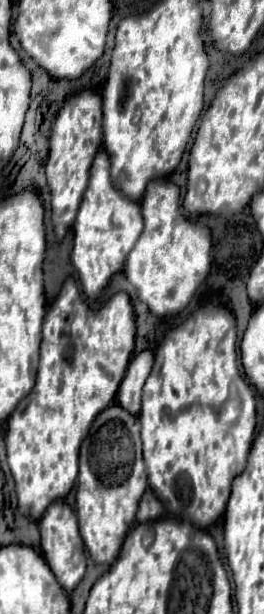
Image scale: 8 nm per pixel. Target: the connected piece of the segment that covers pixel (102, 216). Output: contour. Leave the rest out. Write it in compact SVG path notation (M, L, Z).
M97 151L91 165L89 189L83 195L77 219L73 223L75 239L73 239L73 251L71 251L71 261L79 271L83 291L89 297L97 297L101 289L107 285L107 281L111 279L111 275L123 267L127 253L137 243L141 231L143 231L141 203L125 197L119 189L113 187L111 157L107 151Z

